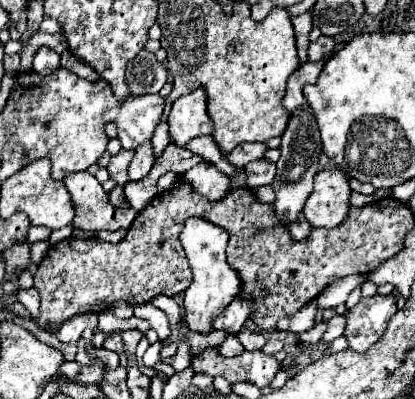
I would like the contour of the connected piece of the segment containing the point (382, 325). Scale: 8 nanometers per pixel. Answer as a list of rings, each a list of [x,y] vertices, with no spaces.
[[[373,295],[369,301],[359,301],[345,313],[345,339],[353,351],[367,351],[385,333],[389,319],[395,315],[395,295]]]

